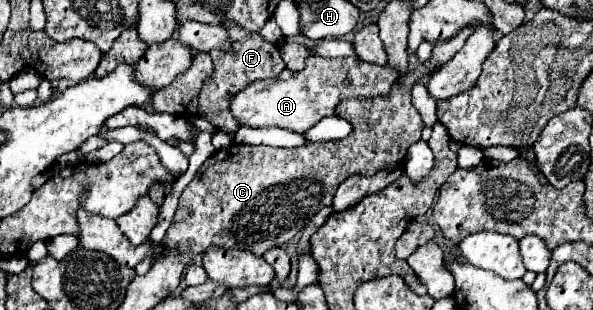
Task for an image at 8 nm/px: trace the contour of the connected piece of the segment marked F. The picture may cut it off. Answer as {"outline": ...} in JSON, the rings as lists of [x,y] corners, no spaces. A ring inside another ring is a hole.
{"outline":[[[223,23],[223,27],[229,33],[231,49],[225,53],[223,51],[211,53],[213,73],[211,73],[211,79],[207,79],[207,85],[203,85],[203,89],[199,93],[197,115],[205,117],[215,129],[235,133],[241,125],[237,123],[237,119],[229,111],[229,99],[233,99],[235,93],[243,91],[245,87],[249,87],[257,79],[271,79],[271,77],[281,75],[281,71],[285,69],[285,63],[279,55],[279,47],[273,43],[267,43],[261,35],[243,31],[243,27],[239,27],[237,23]]]}

